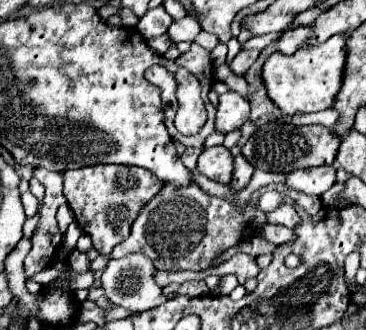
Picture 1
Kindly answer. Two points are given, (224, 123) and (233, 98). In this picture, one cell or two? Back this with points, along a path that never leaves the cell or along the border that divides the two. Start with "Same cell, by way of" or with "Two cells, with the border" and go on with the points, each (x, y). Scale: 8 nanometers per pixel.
Same cell, by way of (226, 121)

